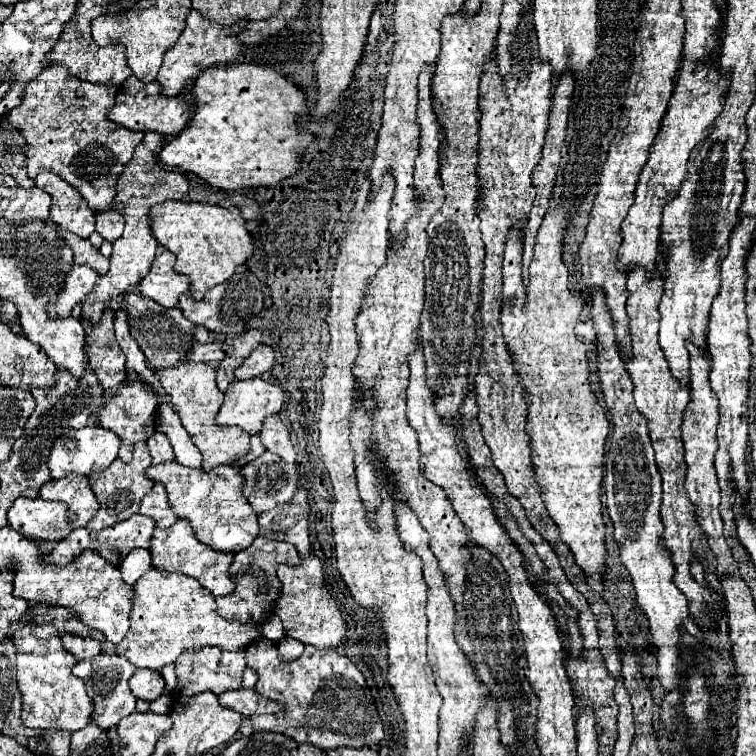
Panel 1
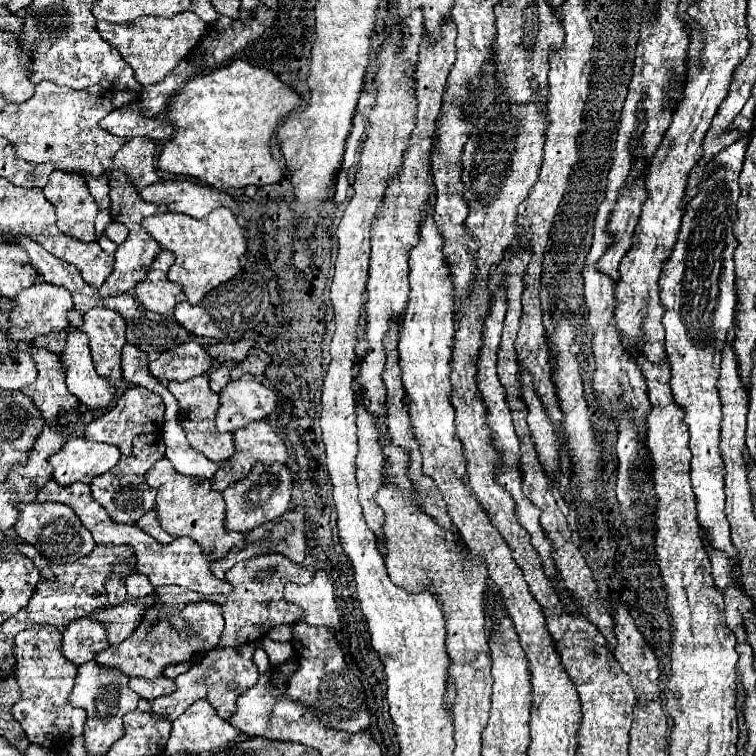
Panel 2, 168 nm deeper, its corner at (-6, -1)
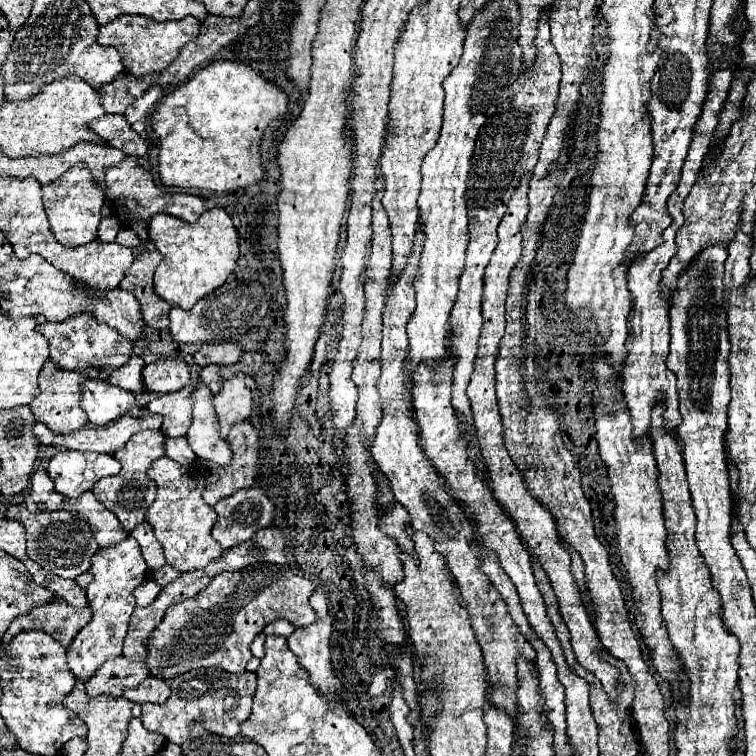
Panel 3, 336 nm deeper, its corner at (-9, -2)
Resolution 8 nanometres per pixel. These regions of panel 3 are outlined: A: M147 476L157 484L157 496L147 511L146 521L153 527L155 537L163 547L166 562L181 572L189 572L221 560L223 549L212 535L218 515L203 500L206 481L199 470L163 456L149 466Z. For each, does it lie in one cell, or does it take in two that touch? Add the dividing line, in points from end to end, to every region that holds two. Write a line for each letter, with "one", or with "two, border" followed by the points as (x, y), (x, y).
A: one

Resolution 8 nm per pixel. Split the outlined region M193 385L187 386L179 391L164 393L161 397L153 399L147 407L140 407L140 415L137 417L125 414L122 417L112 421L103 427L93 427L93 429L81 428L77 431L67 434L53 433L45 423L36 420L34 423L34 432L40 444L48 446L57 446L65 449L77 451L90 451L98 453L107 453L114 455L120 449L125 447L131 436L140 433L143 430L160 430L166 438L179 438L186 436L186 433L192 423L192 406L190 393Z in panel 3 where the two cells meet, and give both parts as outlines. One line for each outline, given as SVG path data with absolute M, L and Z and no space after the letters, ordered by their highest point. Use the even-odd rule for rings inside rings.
M190 385L179 391L164 393L147 405L150 413L163 416L163 424L160 431L163 435L166 435L166 438L186 436L192 423L190 400L192 388L193 385Z
M140 407L140 415L137 417L125 414L122 417L112 421L103 427L93 427L93 429L81 428L77 431L67 434L53 433L45 423L40 420L36 420L34 423L34 432L40 444L48 446L57 446L65 449L72 449L77 451L90 451L98 453L107 453L108 455L114 455L120 449L125 447L127 441L131 439L131 436L140 433L143 430L161 430L163 424L163 416L150 413L148 407Z

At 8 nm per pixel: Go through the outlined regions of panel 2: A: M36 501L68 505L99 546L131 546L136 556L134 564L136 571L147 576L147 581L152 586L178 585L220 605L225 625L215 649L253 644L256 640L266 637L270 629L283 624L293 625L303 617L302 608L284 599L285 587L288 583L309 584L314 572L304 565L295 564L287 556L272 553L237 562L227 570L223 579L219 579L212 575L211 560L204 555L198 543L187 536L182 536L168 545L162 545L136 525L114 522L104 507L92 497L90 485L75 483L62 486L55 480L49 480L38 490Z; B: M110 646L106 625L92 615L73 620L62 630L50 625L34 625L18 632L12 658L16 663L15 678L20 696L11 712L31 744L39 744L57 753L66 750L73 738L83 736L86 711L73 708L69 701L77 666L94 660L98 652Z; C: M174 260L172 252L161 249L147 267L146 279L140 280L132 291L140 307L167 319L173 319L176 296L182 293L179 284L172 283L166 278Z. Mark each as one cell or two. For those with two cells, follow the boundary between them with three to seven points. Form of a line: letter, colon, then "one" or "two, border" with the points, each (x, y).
A: two, border (223, 578), (232, 586), (232, 589), (224, 595), (213, 595), (207, 599)
B: two, border (62, 630), (61, 653), (76, 667)
C: one

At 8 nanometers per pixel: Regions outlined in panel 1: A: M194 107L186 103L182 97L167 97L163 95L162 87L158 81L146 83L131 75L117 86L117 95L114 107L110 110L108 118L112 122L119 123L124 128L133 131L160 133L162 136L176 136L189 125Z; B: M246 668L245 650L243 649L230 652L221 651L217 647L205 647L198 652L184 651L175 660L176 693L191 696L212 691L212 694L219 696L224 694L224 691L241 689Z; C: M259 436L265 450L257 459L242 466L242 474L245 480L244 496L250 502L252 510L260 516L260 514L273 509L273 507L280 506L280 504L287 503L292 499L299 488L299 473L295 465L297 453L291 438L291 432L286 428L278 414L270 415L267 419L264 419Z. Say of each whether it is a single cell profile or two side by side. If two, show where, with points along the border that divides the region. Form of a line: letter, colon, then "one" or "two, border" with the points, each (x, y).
A: one
B: one
C: two, border (265, 450), (269, 450), (286, 462), (294, 464)

